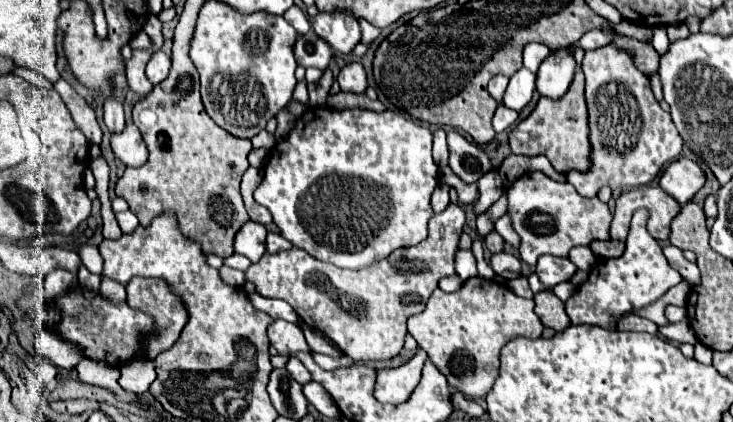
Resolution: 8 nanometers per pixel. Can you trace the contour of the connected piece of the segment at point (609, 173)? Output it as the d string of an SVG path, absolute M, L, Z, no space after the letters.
M605 46L597 50L587 50L581 62L581 68L587 78L587 108L589 108L589 128L591 128L591 146L593 146L593 166L587 174L581 172L569 172L567 182L575 186L575 190L583 196L595 196L597 188L609 186L611 190L625 190L625 188L637 188L643 184L649 184L661 170L665 162L671 162L679 156L683 148L683 140L677 132L677 128L671 122L669 112L663 112L659 102L653 96L649 76L637 70L633 64L633 56L627 50L621 50L617 46Z

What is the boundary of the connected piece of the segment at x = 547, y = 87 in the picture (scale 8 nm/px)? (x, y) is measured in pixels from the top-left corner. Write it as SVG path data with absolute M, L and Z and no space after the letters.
M559 48L555 52L551 52L539 66L537 72L537 90L541 96L547 98L561 98L571 80L573 80L573 72L575 72L575 58L573 52L569 48Z

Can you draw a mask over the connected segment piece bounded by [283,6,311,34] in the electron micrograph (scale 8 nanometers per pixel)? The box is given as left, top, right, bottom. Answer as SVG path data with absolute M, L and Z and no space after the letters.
M293 6L291 10L287 10L285 14L283 14L283 18L299 32L299 34L305 34L305 32L309 32L311 30L311 26L309 26L309 18L307 18L307 14L303 12L303 10L299 10L297 6Z

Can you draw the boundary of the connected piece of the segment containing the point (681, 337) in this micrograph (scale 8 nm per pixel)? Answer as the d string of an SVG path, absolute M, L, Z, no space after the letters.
M677 322L677 324L667 324L667 326L659 326L659 334L667 340L675 340L675 342L687 342L687 344L697 344L697 338L693 334L693 330L689 328L689 322Z

